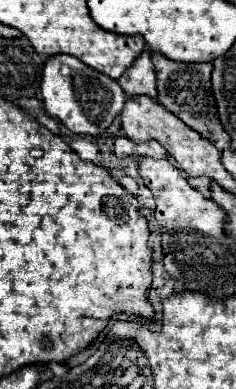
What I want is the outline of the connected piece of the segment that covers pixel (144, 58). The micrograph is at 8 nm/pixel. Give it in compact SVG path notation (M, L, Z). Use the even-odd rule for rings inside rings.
M144 51L118 79L118 83L128 95L150 95L156 99L156 71L150 61L150 53Z

